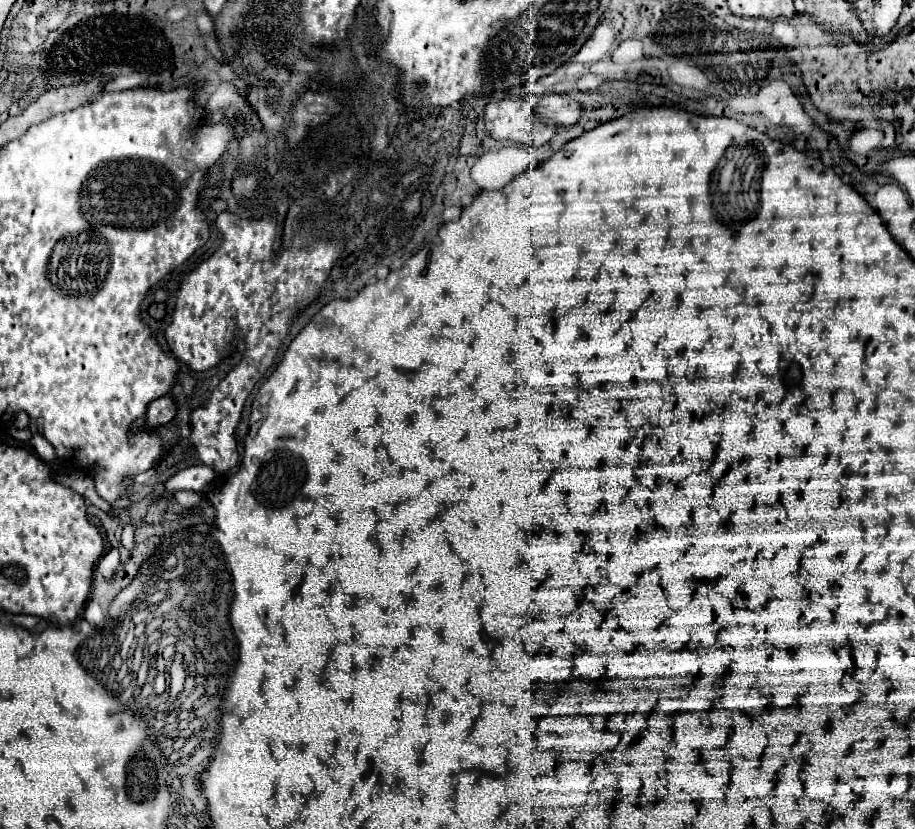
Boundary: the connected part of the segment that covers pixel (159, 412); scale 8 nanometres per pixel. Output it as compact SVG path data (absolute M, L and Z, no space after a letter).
M159 397L157 401L153 401L147 409L147 415L145 415L145 425L151 427L151 429L157 429L165 423L169 423L175 415L175 405L169 397Z

